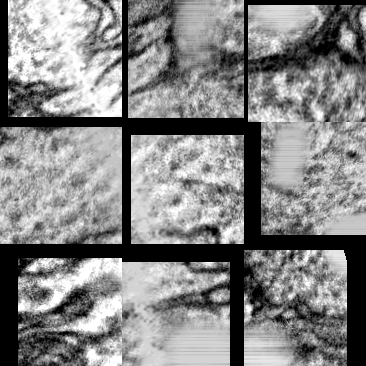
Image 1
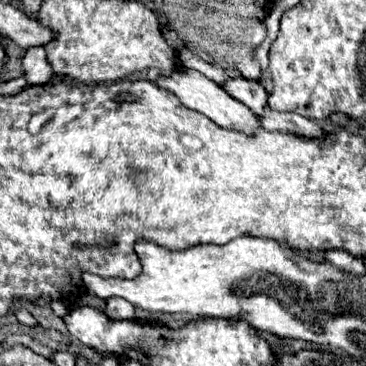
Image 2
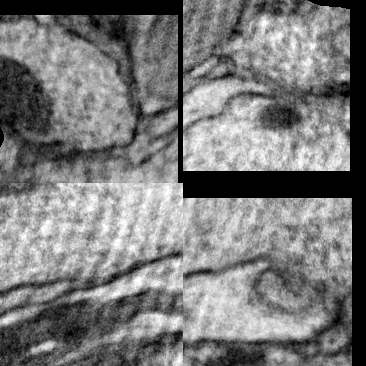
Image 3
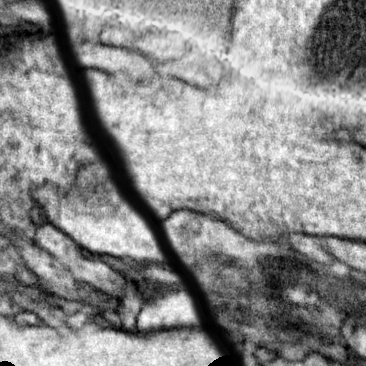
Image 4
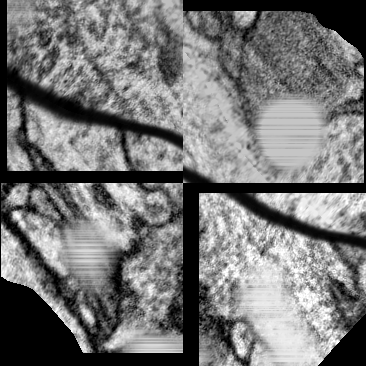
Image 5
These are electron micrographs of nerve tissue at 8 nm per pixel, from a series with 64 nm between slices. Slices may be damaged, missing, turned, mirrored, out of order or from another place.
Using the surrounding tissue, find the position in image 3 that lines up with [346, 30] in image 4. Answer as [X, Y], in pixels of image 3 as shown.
[16, 94]

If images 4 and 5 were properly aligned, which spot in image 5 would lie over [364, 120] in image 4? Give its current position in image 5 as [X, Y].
[347, 284]

